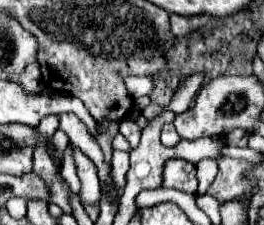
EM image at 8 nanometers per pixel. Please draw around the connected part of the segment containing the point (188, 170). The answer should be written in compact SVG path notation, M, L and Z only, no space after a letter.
M170 159L164 168L164 188L176 188L188 194L196 194L196 166L183 159Z

